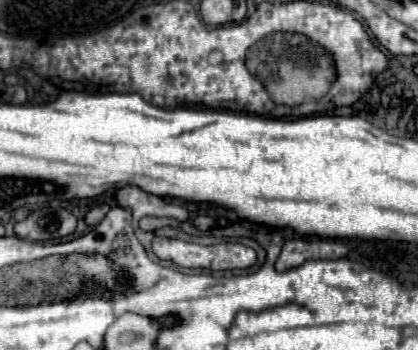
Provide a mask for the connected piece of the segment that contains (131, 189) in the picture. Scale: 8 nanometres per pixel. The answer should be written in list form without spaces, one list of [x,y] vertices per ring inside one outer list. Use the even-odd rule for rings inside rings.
[[[135,185],[119,189],[117,191],[117,203],[121,207],[133,211],[133,227],[135,229],[137,229],[137,221],[145,215],[171,217],[171,219],[177,219],[177,221],[187,221],[187,217],[189,217],[187,209],[183,205],[169,203],[163,197],[157,197],[157,195],[149,195]]]

